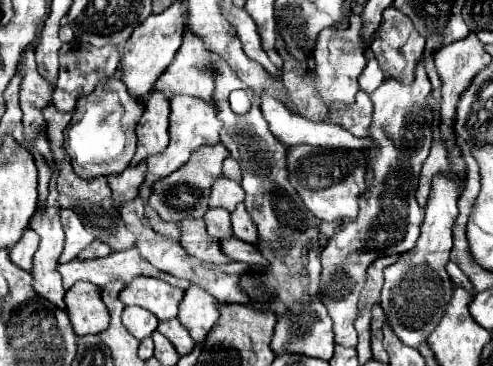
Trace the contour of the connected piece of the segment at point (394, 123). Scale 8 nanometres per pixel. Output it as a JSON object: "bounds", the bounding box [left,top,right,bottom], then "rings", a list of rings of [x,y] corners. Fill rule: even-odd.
{"bounds":[318,63,432,347],"rings":[[[416,63],[416,79],[412,83],[400,83],[400,79],[386,79],[376,91],[370,93],[370,99],[374,101],[374,121],[372,121],[372,127],[370,127],[370,137],[374,139],[374,145],[370,149],[366,149],[366,157],[368,157],[366,183],[368,183],[368,189],[366,189],[366,193],[362,193],[358,217],[352,219],[352,221],[340,223],[334,237],[322,249],[322,257],[320,257],[322,259],[322,279],[320,279],[318,299],[326,305],[330,317],[334,321],[334,341],[344,345],[344,347],[356,347],[356,339],[358,339],[356,329],[354,329],[354,321],[358,317],[358,307],[356,305],[358,305],[360,291],[366,283],[368,265],[372,261],[376,261],[378,257],[406,253],[408,249],[414,247],[414,243],[420,235],[424,209],[418,207],[414,193],[416,193],[416,187],[418,187],[418,175],[420,175],[422,163],[428,157],[430,141],[432,141],[432,135],[428,133],[430,123],[432,123],[432,111],[426,103],[426,95],[430,91],[432,91],[432,87],[430,87],[430,81],[426,77],[424,65]],[[384,131],[390,131],[396,141],[390,141],[384,135]]]}

